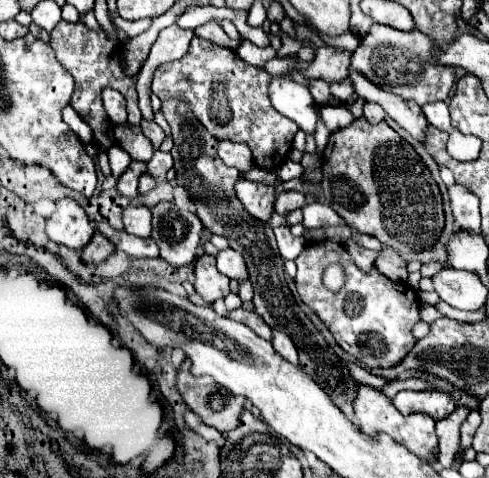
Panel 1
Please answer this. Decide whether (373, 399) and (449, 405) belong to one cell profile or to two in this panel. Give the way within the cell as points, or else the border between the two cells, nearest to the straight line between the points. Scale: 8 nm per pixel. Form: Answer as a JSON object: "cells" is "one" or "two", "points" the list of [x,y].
{"cells":"two","points":[[392,400],[393,406],[396,406],[397,410],[401,414],[409,415],[414,413],[425,413],[426,415],[429,415],[434,421],[436,421]]}

